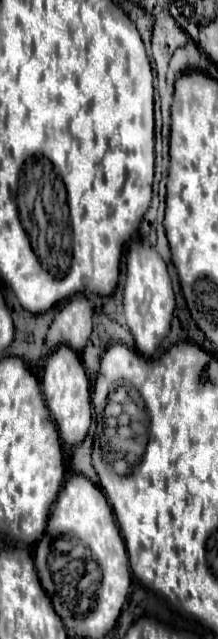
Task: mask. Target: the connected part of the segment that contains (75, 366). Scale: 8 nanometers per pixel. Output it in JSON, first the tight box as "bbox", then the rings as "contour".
{"bbox":[41,346,91,446],"contour":[[[59,346],[47,358],[41,390],[45,396],[45,404],[51,412],[51,418],[57,424],[61,440],[69,446],[81,444],[85,440],[85,436],[89,432],[89,424],[91,424],[91,398],[89,398],[91,392],[89,392],[89,380],[85,376],[85,370],[83,370],[81,360],[75,350],[69,350],[69,346]]]}

